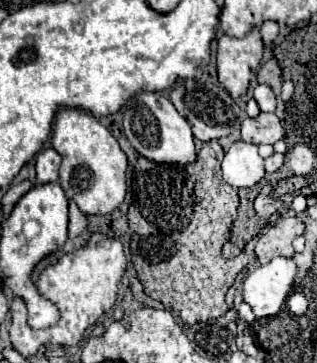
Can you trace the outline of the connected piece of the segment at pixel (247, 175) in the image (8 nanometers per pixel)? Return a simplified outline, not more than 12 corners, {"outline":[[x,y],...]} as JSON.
{"outline":[[234,142],[222,160],[224,182],[254,186],[264,178],[258,146]]}

